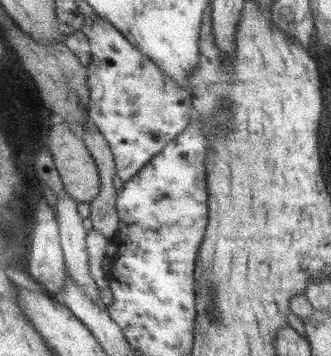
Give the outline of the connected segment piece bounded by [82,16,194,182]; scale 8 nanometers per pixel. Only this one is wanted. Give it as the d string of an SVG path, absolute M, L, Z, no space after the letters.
M98 16L94 18L94 20L84 18L84 29L82 29L82 31L84 31L91 46L91 59L88 64L88 68L90 68L88 90L91 90L91 102L89 102L88 110L90 121L93 122L105 136L105 139L108 141L108 146L115 156L115 175L118 176L120 180L126 182L132 177L135 177L136 173L138 173L147 162L152 160L153 156L156 156L168 142L172 141L173 138L176 138L176 135L180 134L186 126L188 126L188 123L194 116L193 98L188 88L176 85L167 74L164 74L164 71L153 60L150 60L146 54L142 54L131 42L128 42L128 39L120 31L116 30L110 22Z

